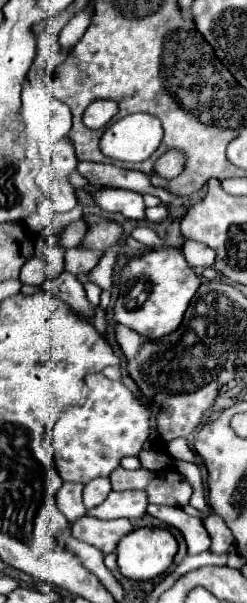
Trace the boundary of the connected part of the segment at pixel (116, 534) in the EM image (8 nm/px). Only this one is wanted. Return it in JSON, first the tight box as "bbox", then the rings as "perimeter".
{"bbox":[72,516,132,554],"perimeter":[[[80,516],[72,524],[72,536],[80,542],[96,546],[102,554],[112,554],[122,536],[132,532],[132,524],[124,518],[120,520],[98,520],[94,516]]]}

